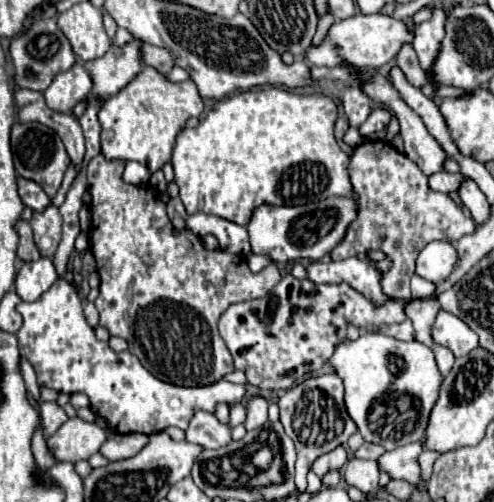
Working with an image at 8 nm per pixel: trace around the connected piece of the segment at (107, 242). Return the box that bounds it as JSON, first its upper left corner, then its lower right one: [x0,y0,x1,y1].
[87,155,281,387]

